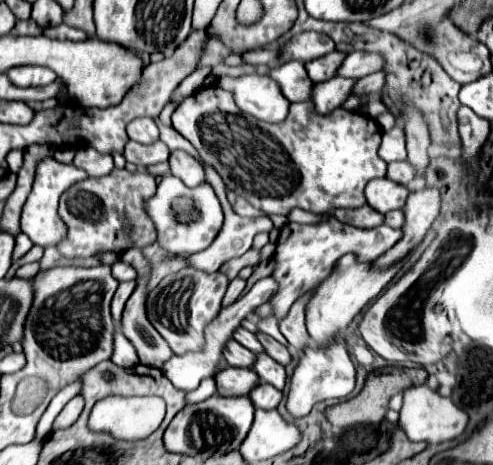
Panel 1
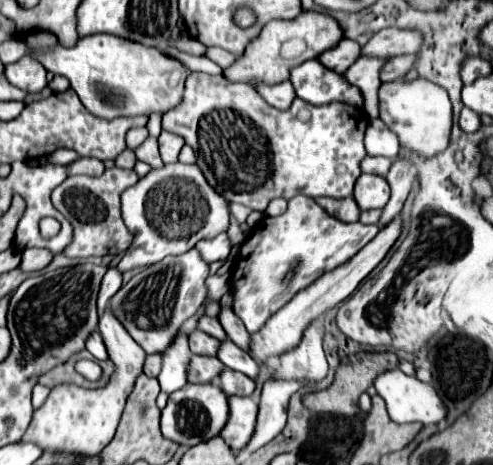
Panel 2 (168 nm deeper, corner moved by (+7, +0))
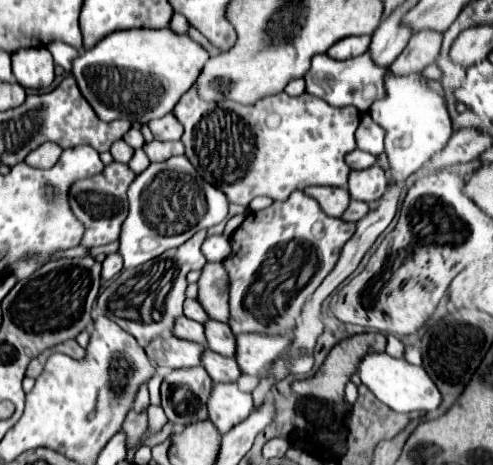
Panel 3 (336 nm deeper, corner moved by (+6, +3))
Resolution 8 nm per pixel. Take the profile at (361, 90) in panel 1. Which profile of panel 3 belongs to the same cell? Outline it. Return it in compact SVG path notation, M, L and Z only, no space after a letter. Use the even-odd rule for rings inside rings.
M418 32L418 36L410 38L408 46L394 60L390 70L396 76L404 76L410 72L422 72L428 64L432 64L438 58L440 44L442 44L440 32Z

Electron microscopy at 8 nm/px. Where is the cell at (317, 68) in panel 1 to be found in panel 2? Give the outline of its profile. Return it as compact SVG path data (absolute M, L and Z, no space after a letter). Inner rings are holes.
M343 39L337 47L325 51L323 55L319 55L319 61L327 69L333 69L337 73L345 73L355 63L355 59L359 55L361 55L361 45L353 43L351 39Z

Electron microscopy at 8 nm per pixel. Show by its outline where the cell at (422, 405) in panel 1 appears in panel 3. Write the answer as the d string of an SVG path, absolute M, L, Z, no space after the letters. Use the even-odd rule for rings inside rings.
M386 352L384 354L370 354L360 362L358 376L362 382L372 390L372 394L390 406L394 412L430 412L440 406L440 392L432 378L426 374L422 366L414 366L406 362L404 358L390 358Z

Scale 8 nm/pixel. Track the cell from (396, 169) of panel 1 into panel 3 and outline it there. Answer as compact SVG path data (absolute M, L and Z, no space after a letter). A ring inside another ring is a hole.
M356 150L356 152L350 152L350 156L346 156L346 162L350 164L352 170L366 170L376 164L376 156L370 152Z

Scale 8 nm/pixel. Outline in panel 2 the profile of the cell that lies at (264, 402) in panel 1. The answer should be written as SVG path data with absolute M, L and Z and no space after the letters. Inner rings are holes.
M225 369L221 371L217 381L227 395L251 395L255 389L255 381L249 379L247 375L241 375L239 371Z

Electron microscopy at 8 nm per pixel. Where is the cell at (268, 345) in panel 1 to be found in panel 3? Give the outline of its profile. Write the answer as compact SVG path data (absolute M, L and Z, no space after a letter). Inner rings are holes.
M208 262L198 280L198 302L210 318L228 324L228 274L220 262Z

